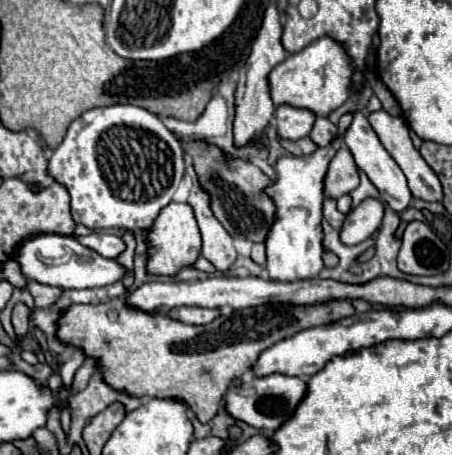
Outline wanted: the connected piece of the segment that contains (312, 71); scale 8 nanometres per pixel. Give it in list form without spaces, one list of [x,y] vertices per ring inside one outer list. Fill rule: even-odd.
[[[324,36],[312,42],[308,48],[296,54],[288,54],[288,58],[272,70],[272,102],[292,104],[296,108],[312,108],[316,116],[328,116],[332,110],[342,106],[352,92],[352,76],[354,68],[350,66],[352,58],[346,48],[330,36]]]

